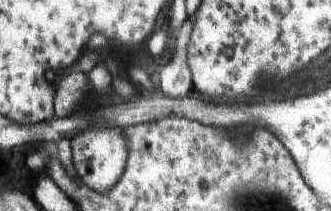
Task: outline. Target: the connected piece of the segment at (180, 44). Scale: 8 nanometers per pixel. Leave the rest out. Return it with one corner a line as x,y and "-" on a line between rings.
188,16
183,22
183,26
179,28
174,37
175,46
172,58
169,60
158,74
159,90
163,95
172,99
185,98
190,96
191,90
194,88
192,76
187,64
187,42
191,36
191,28
195,22
195,16

